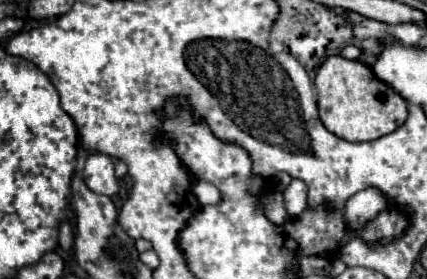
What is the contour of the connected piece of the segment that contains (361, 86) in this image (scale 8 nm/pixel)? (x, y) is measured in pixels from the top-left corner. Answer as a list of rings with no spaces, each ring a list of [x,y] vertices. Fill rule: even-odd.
[[[329,56],[315,76],[315,86],[319,92],[321,122],[329,132],[343,140],[377,140],[407,120],[407,102],[393,88],[381,82],[361,60]]]

